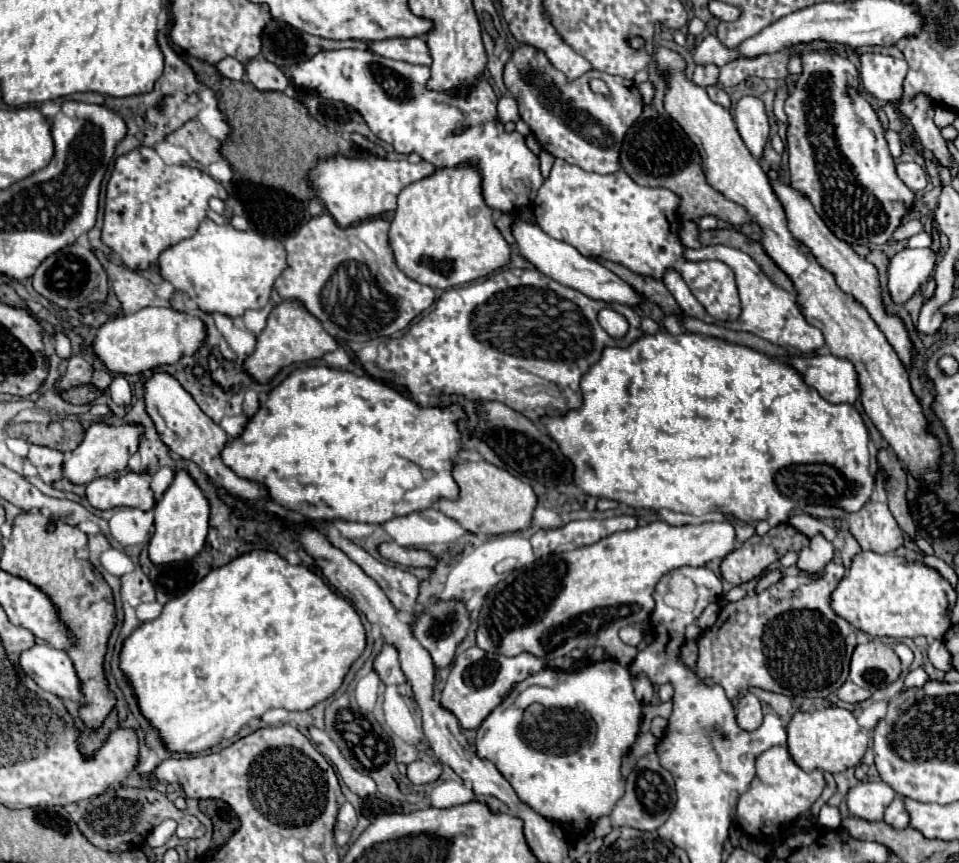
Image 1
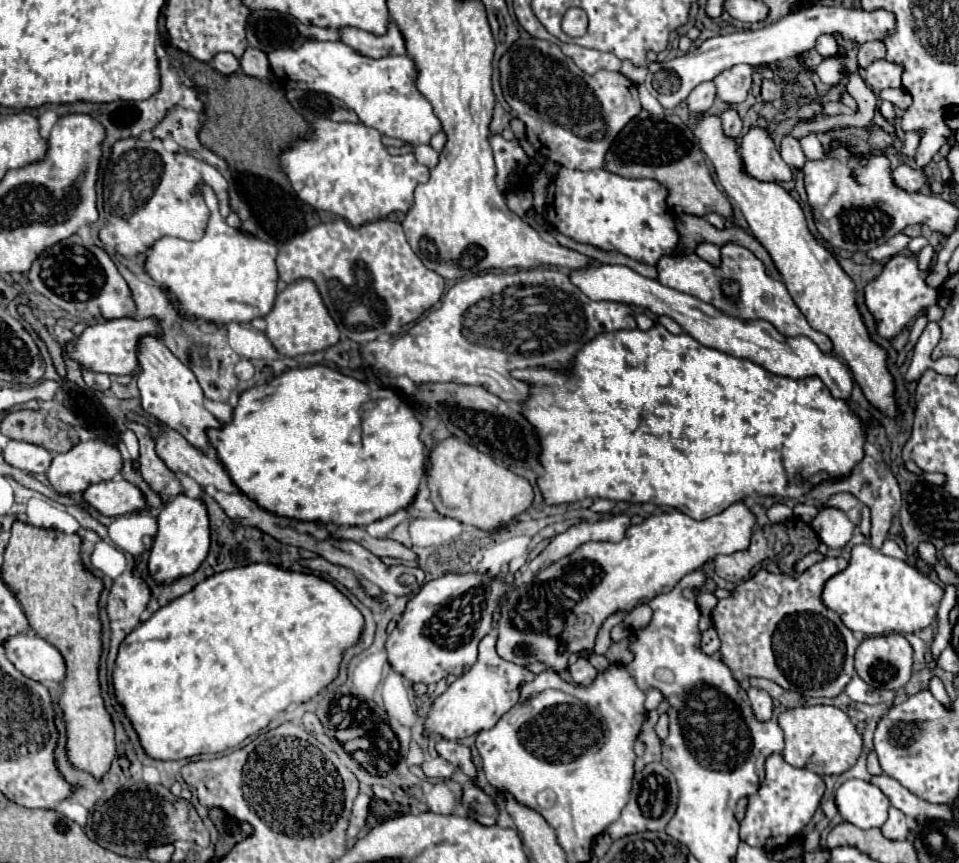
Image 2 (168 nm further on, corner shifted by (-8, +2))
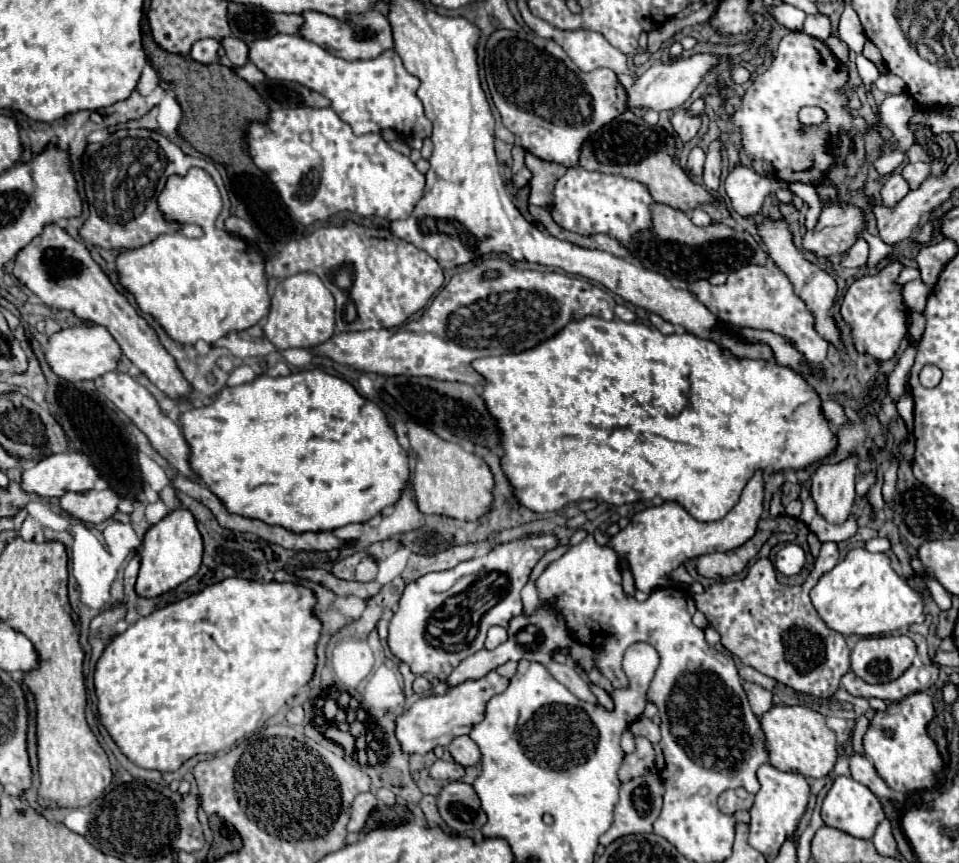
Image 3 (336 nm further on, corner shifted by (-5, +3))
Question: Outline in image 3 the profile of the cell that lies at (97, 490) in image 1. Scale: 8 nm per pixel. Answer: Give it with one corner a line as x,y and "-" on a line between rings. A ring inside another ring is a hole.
107,487
103,491
95,491
95,489
81,491
81,493
69,491
67,495
61,497
59,507
81,521
103,523
113,517
119,501
121,501
119,493
115,493
111,487

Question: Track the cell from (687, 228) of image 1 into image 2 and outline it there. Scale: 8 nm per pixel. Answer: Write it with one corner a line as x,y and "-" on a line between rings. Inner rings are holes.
700,244
700,246
696,248
696,254
698,254
702,260
706,260
708,264
712,264
712,266
716,266
716,264
720,262
720,248
714,246
714,244

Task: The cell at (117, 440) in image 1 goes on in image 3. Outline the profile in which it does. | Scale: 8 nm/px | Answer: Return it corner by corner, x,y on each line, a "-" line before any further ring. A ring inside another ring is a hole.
79,451
57,453
41,459
35,467
25,469
21,487
41,499
61,497
67,491
89,491
95,487
99,471

